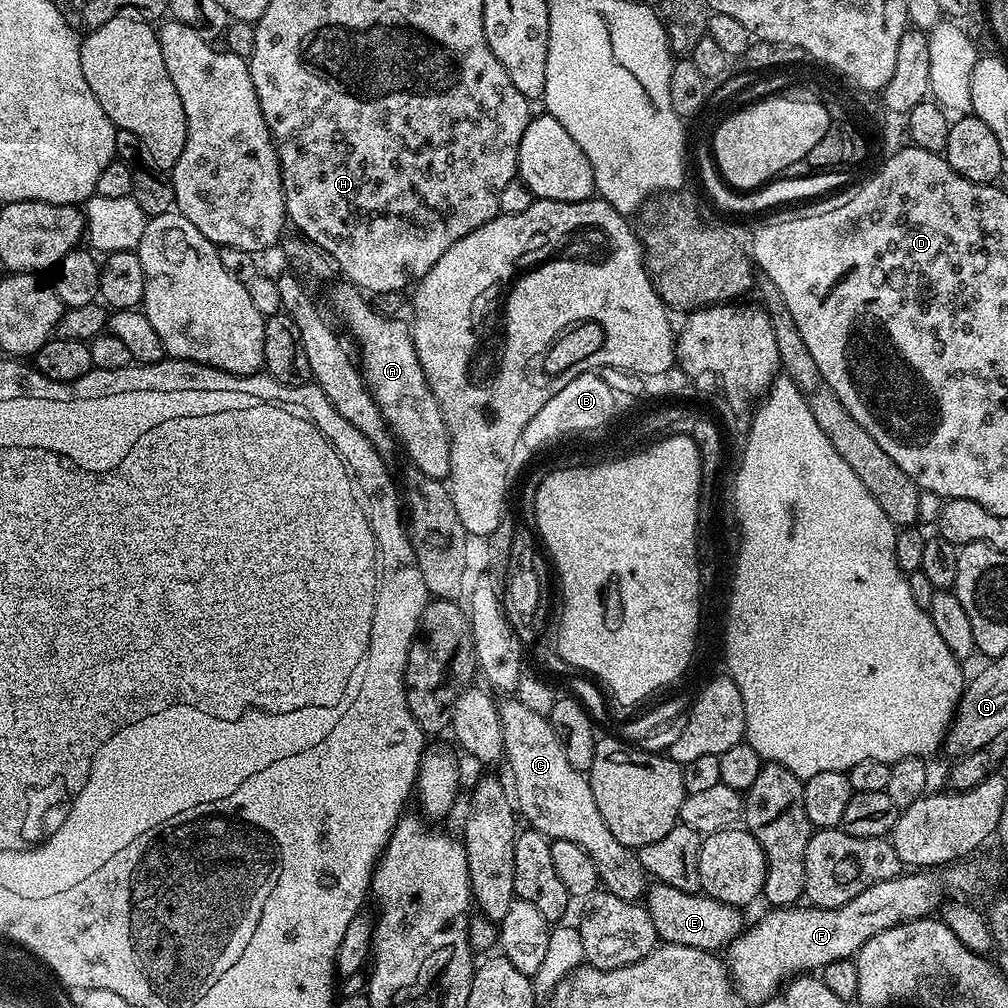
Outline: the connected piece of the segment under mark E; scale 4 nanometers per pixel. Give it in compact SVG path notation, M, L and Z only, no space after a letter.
M659 882L649 883L646 907L656 935L663 943L694 946L710 953L727 949L732 939L746 927L745 913L732 904L723 904L700 892L683 892Z

